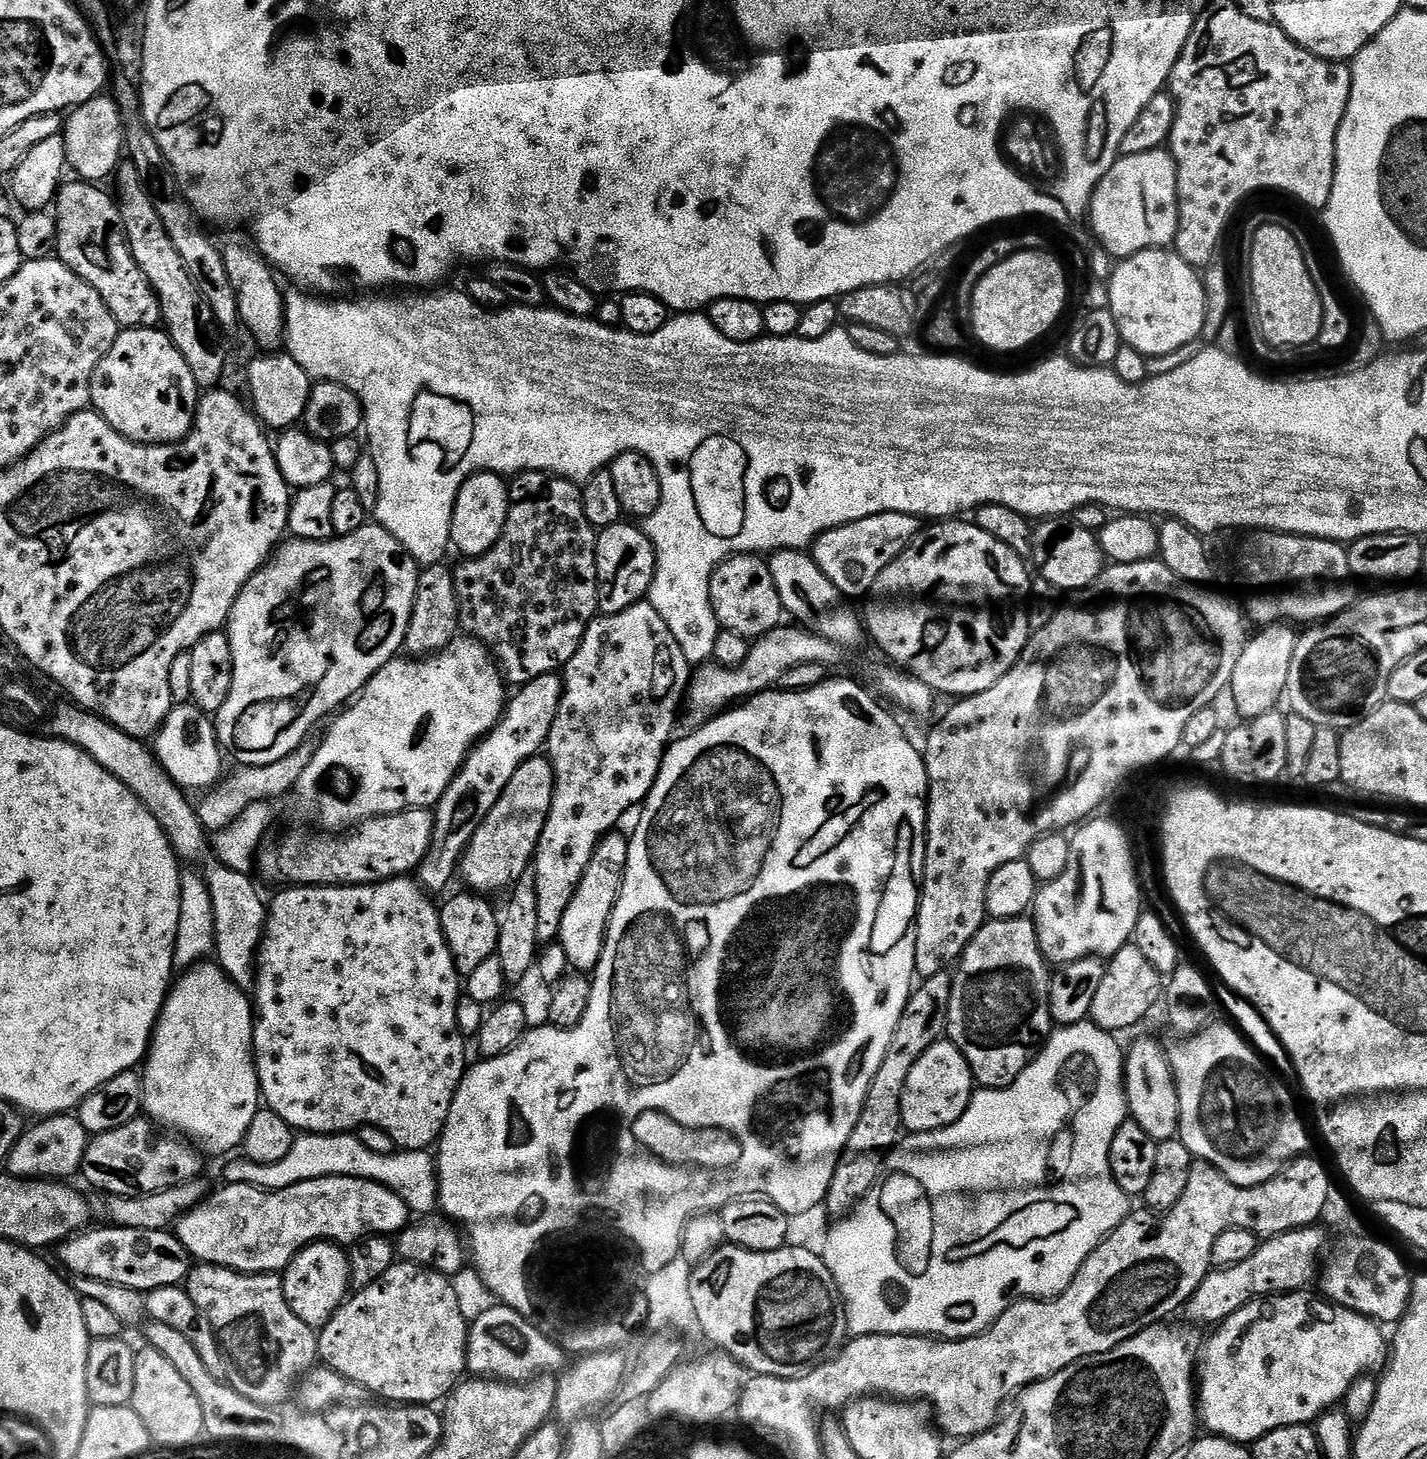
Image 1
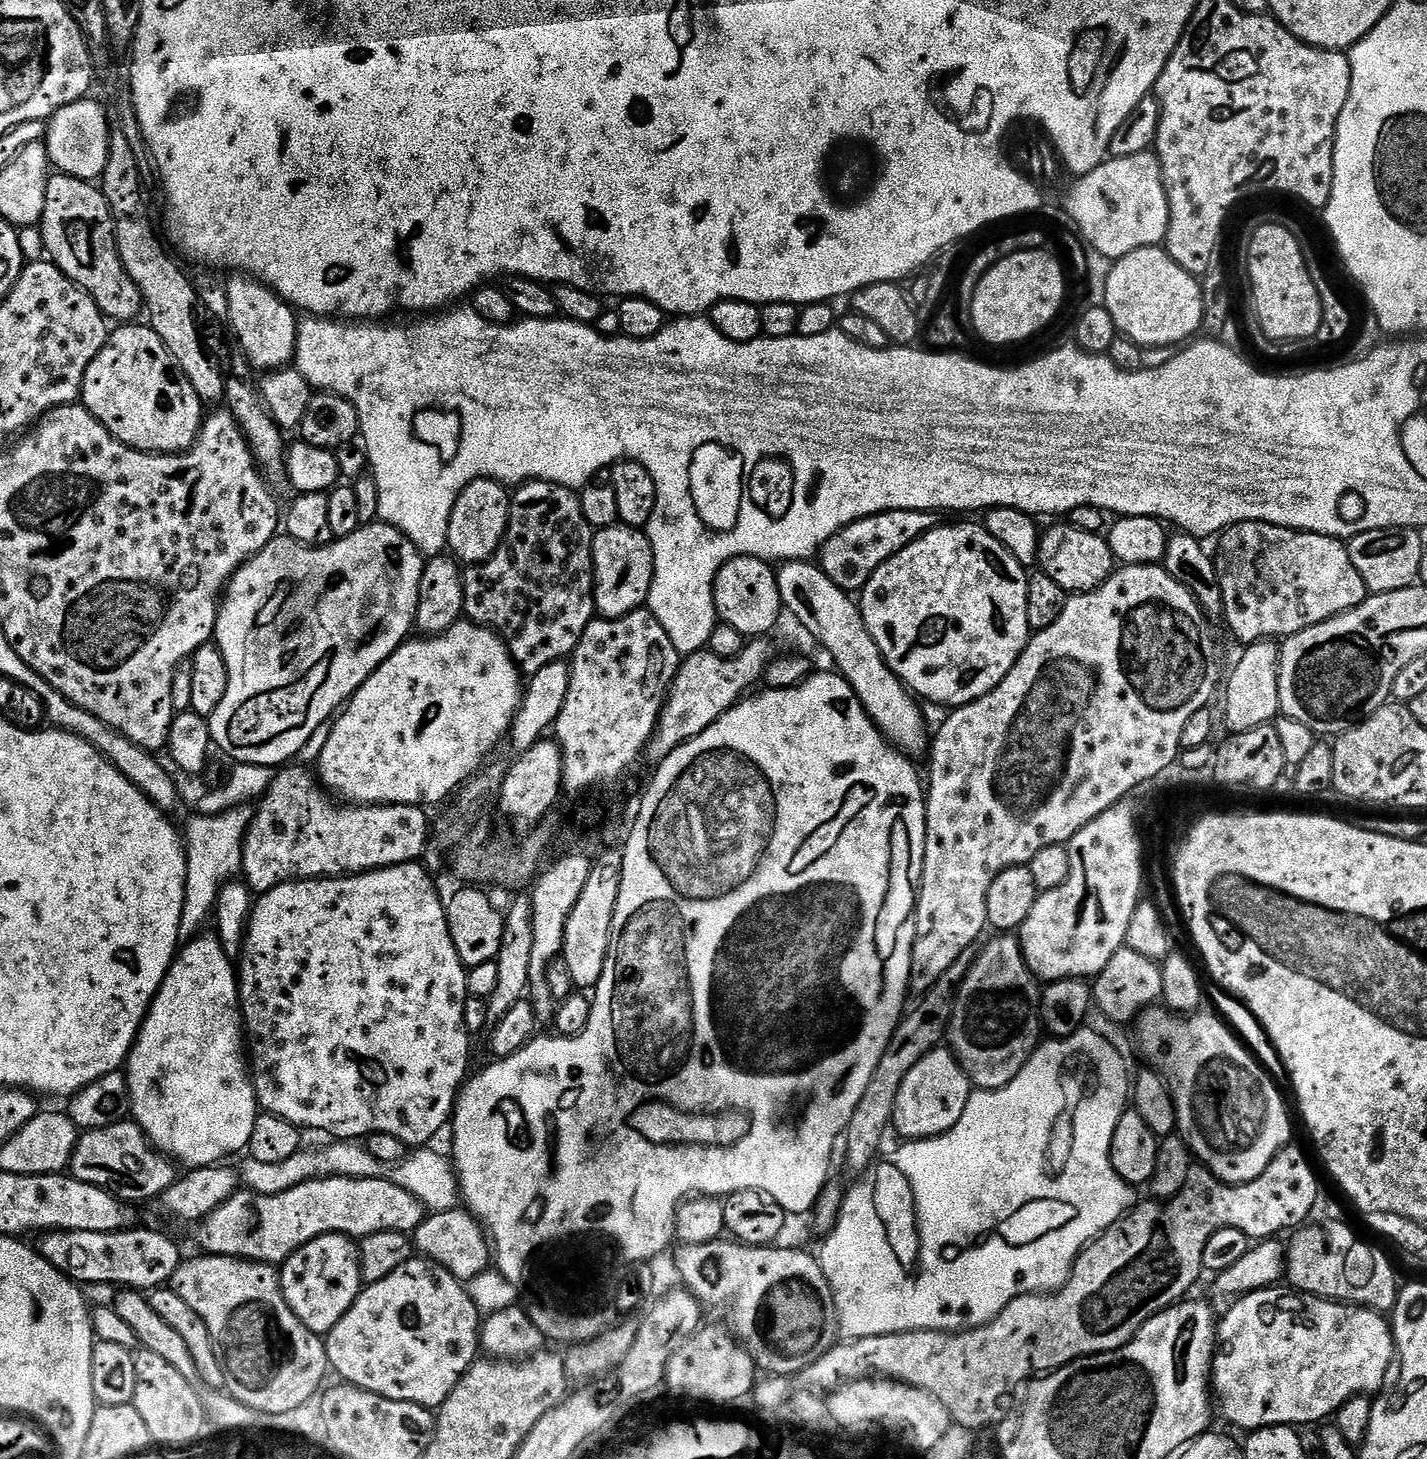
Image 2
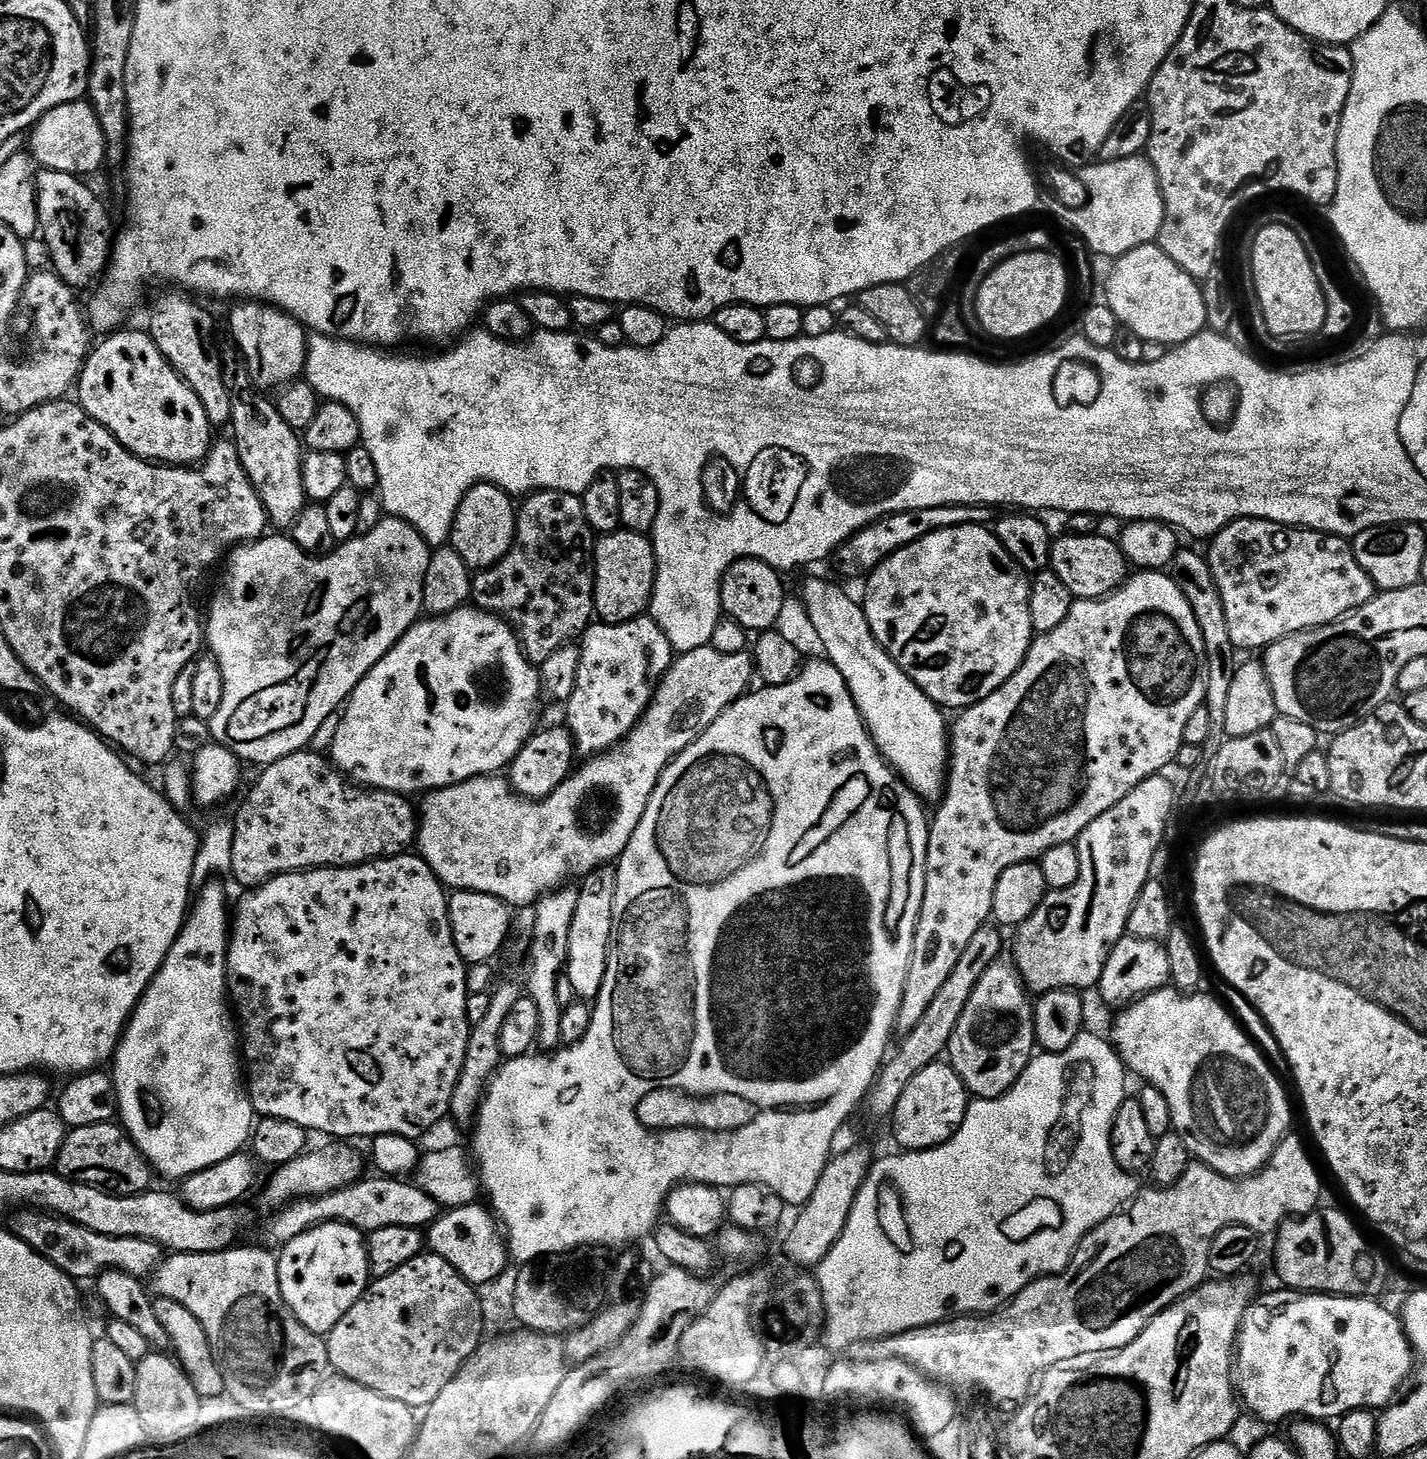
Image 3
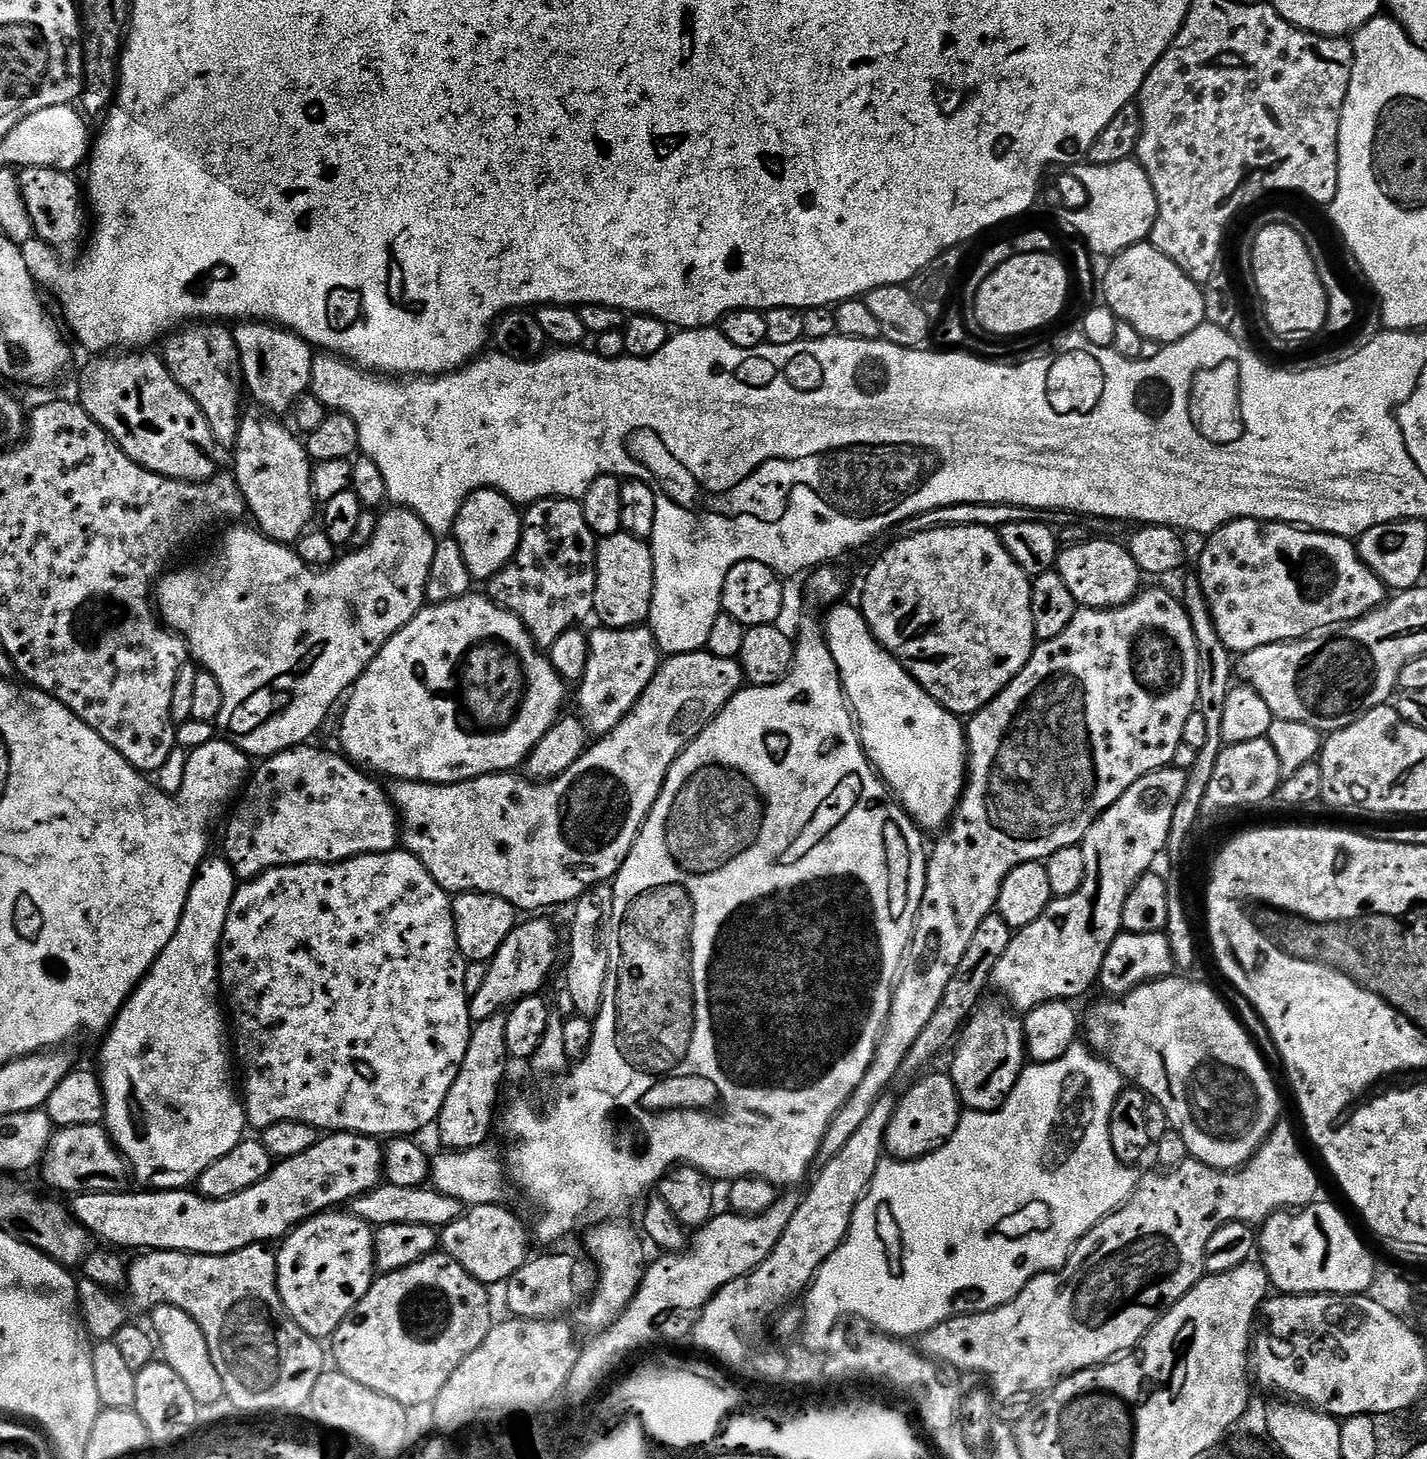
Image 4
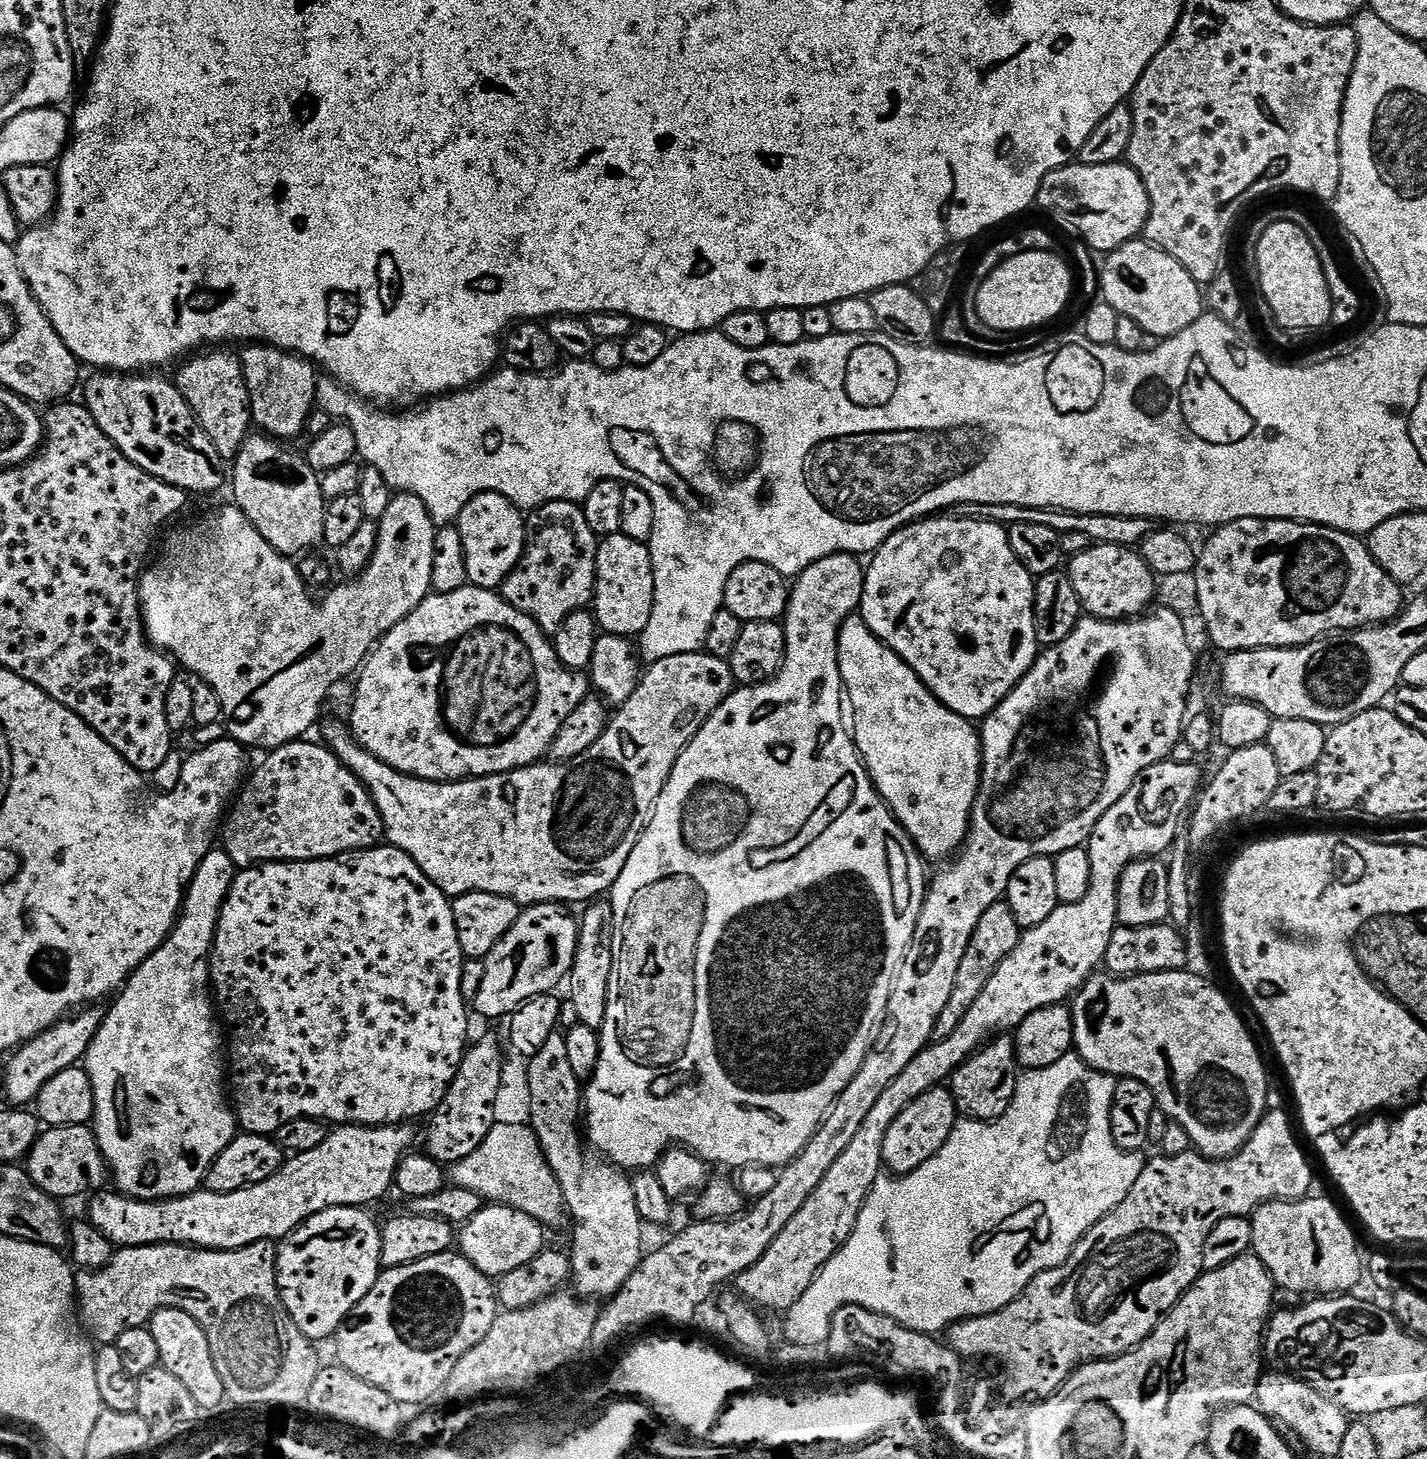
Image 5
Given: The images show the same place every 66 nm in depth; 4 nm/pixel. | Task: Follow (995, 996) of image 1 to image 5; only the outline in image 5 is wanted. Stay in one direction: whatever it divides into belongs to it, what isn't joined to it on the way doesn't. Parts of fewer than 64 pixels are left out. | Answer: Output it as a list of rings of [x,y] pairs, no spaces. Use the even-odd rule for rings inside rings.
[[[1000,1034],[989,1039],[976,1049],[957,1072],[950,1077],[950,1091],[956,1103],[957,1113],[969,1120],[987,1120],[1002,1118],[1014,1098],[1018,1079],[1016,1046],[1013,1037]]]

